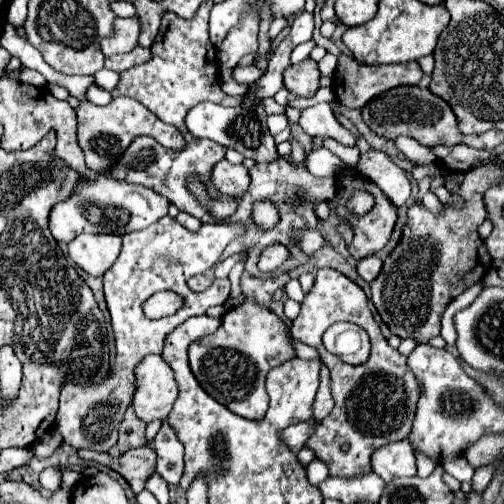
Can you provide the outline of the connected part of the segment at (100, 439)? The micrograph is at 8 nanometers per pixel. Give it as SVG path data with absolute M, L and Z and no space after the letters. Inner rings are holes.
M165 216L151 228L129 232L123 236L123 250L115 264L103 274L105 300L111 308L111 324L115 334L115 364L99 384L75 384L65 382L59 398L59 412L55 428L63 434L63 440L75 448L89 448L109 452L117 444L117 428L125 416L125 410L133 402L137 388L135 368L147 354L161 354L165 338L181 322L191 316L205 314L211 306L221 306L229 298L229 280L215 280L207 290L193 292L187 286L187 278L203 272L203 268L215 266L225 246L241 228L229 222L203 224L199 234L185 230L175 218ZM171 290L183 296L183 306L167 318L151 320L143 312L143 302L155 292Z

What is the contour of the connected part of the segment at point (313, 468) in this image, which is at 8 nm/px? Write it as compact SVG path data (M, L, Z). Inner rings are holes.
M315 458L315 460L307 466L307 474L309 474L311 484L313 484L313 486L319 486L323 480L329 478L329 468L327 468L327 464L325 464L323 460Z

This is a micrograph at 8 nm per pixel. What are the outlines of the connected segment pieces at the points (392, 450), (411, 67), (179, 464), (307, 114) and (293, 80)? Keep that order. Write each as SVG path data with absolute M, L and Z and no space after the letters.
M409 440L385 444L373 452L371 466L373 472L379 474L385 482L391 482L399 476L415 476L415 450Z
M341 54L339 64L333 76L333 92L337 100L347 106L347 108L363 108L371 98L397 88L397 86L415 86L423 78L423 72L417 62L407 62L407 64L387 64L387 66L367 66L359 64L353 56Z
M163 422L161 430L157 432L153 440L155 452L157 452L157 472L167 484L179 484L183 476L183 454L185 448L181 440L177 438L177 432Z
M317 104L301 110L301 118L297 124L309 136L319 136L319 138L327 136L327 138L339 140L345 146L355 146L355 136L337 122L329 104Z
M303 60L301 64L287 66L283 72L285 88L297 96L311 98L319 90L319 68L315 60Z

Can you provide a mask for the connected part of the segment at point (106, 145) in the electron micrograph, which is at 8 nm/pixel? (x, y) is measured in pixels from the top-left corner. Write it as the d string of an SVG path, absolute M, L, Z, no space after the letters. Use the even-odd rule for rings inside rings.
M113 98L107 106L81 102L77 108L77 118L79 118L77 140L79 140L79 146L83 148L87 168L95 170L95 172L105 172L123 154L123 148L127 148L141 134L155 138L159 144L163 144L165 148L171 148L171 150L185 148L185 140L183 140L181 132L175 130L173 126L161 122L159 118L155 118L153 112L149 112L135 98Z

